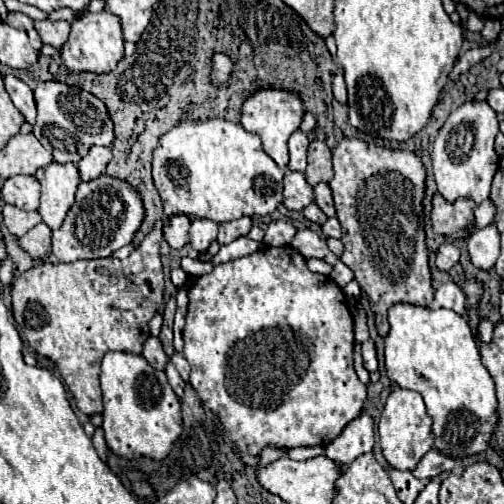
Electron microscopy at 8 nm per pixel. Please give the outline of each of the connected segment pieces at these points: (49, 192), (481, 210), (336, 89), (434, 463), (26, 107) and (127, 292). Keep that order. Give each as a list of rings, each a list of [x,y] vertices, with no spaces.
[[[51,162],[45,168],[45,178],[41,180],[43,194],[41,194],[39,214],[51,230],[57,230],[63,224],[65,214],[73,206],[79,182],[81,178],[77,166],[71,162],[69,164]]]
[[[487,198],[485,202],[487,202],[487,204],[479,204],[477,210],[475,210],[475,228],[477,228],[477,230],[481,230],[481,228],[487,226],[489,222],[493,222],[495,212],[497,212],[497,208],[495,208],[495,204],[493,204],[491,198]]]
[[[337,72],[335,78],[333,78],[333,94],[341,104],[347,104],[347,86],[345,86],[341,72]]]
[[[429,450],[421,460],[419,464],[411,470],[411,474],[415,478],[435,478],[439,476],[441,472],[449,472],[453,468],[455,460],[453,458],[447,458],[445,454],[439,454],[437,450]]]
[[[7,74],[5,76],[5,88],[13,100],[13,104],[17,106],[17,110],[25,116],[25,120],[29,124],[35,122],[35,116],[37,116],[37,106],[35,106],[35,100],[33,100],[33,90],[21,82],[19,78]]]
[[[169,216],[157,220],[151,232],[145,236],[145,242],[137,246],[129,254],[127,260],[115,258],[97,258],[97,260],[77,260],[71,264],[51,264],[49,260],[37,262],[33,268],[23,272],[19,278],[13,280],[11,298],[13,298],[13,318],[27,338],[29,346],[55,362],[61,372],[61,378],[69,386],[77,408],[87,414],[101,414],[101,386],[99,386],[99,372],[101,372],[101,358],[107,350],[119,350],[129,354],[141,354],[143,342],[149,338],[149,320],[163,304],[163,266],[159,258],[159,240],[163,234],[163,226],[169,222]]]

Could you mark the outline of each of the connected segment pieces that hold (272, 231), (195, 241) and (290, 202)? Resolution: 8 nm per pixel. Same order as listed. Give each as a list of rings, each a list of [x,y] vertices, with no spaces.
[[[277,220],[277,222],[271,222],[267,232],[265,232],[265,238],[263,238],[263,244],[265,246],[289,246],[293,236],[295,236],[295,228],[291,222],[285,222],[285,220]]]
[[[193,220],[189,236],[191,236],[189,244],[197,252],[205,252],[209,244],[217,238],[217,224],[213,220]]]
[[[287,172],[285,174],[285,200],[287,210],[303,210],[313,202],[313,188],[307,184],[305,174]]]

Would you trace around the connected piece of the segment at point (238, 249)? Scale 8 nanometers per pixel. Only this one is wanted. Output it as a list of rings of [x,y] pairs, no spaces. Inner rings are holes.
[[[247,236],[243,238],[237,238],[233,240],[231,244],[227,246],[221,246],[221,250],[213,256],[213,264],[223,264],[223,262],[229,262],[229,260],[235,260],[235,258],[241,258],[241,256],[249,256],[253,252],[257,252],[261,248],[261,242],[255,242]]]

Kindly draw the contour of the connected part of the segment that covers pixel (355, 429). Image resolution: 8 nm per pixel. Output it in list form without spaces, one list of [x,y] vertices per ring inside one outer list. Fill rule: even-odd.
[[[363,412],[359,418],[349,422],[333,442],[327,444],[325,454],[327,458],[339,464],[351,464],[357,456],[371,452],[373,444],[375,444],[373,418]]]

